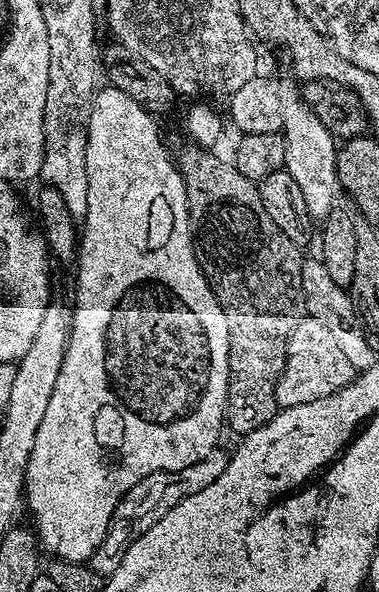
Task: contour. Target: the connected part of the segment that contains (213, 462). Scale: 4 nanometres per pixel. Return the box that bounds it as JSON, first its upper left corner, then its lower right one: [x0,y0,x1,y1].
[92,451,226,575]

